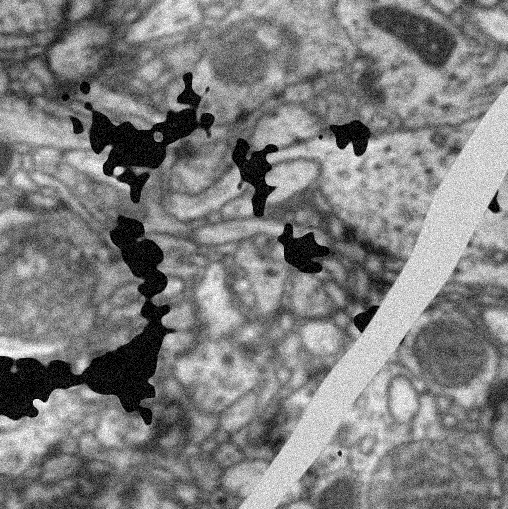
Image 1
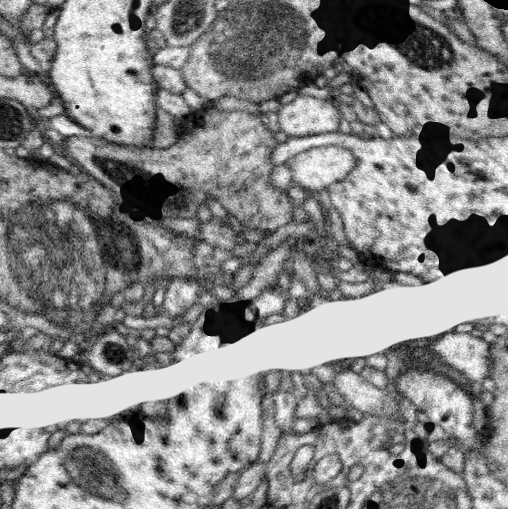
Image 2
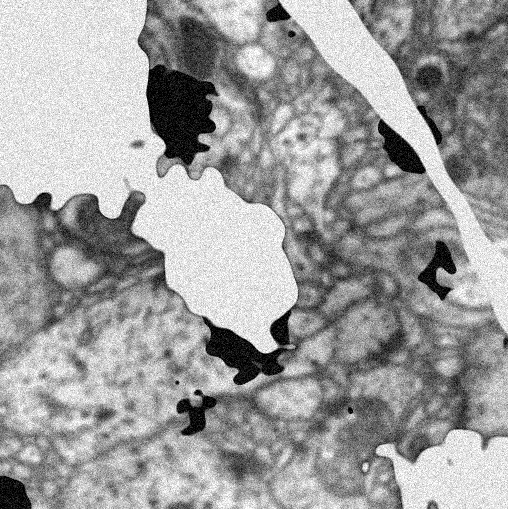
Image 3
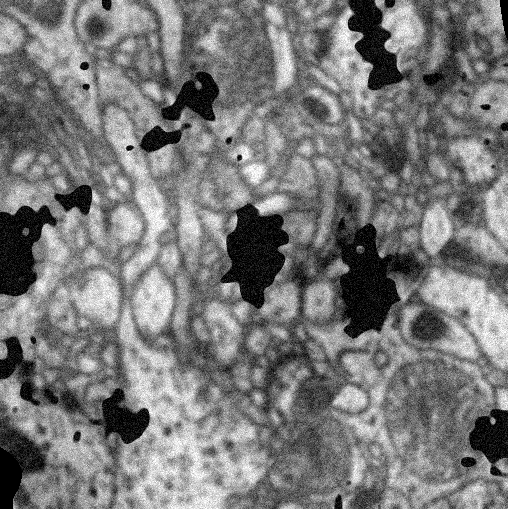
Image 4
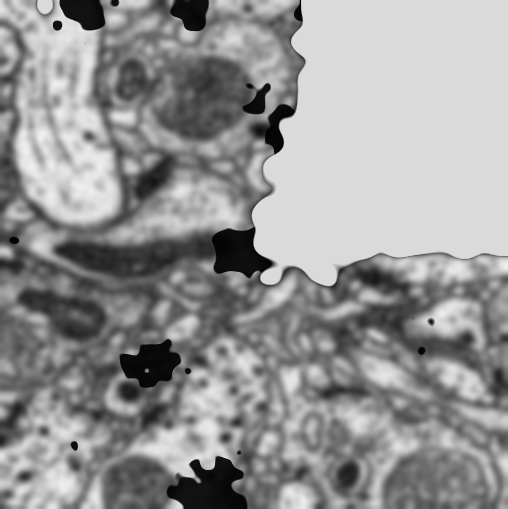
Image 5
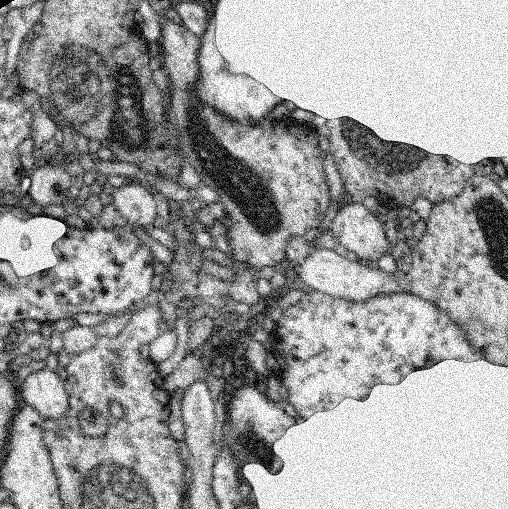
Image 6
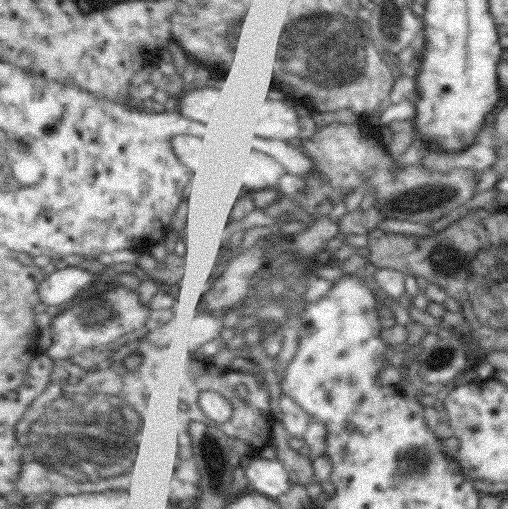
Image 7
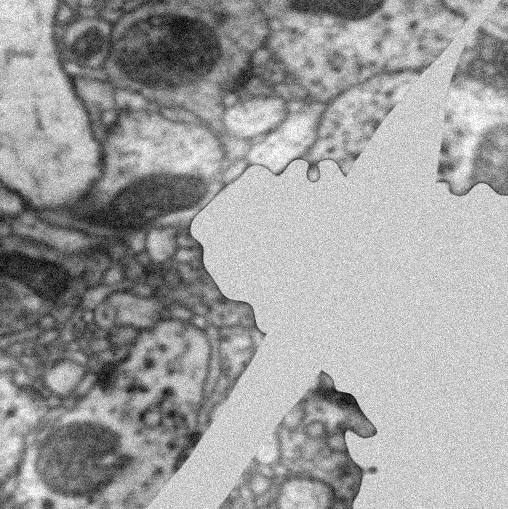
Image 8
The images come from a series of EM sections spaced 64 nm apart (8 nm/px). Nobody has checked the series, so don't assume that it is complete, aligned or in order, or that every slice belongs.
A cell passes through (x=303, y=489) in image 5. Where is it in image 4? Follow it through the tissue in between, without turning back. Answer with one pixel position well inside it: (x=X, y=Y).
(x=436, y=230)

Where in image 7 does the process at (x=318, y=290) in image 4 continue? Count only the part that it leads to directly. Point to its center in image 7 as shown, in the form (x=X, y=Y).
(x=196, y=331)

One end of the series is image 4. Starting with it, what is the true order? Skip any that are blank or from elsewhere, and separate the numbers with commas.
4, 1, 3, 7, 2, 5, 6, 8

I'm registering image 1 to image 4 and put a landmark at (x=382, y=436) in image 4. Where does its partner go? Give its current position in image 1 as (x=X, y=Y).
(x=439, y=430)

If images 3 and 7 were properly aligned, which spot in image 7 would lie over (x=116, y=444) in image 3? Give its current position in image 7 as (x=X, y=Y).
(x=47, y=88)

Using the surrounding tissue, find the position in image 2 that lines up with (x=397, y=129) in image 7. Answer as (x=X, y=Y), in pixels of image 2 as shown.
(x=165, y=117)

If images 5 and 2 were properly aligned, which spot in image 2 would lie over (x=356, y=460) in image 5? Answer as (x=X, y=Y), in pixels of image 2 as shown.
(x=339, y=491)

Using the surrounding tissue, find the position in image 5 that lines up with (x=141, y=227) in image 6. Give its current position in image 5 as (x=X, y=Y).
(x=203, y=337)

